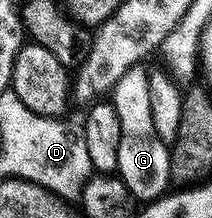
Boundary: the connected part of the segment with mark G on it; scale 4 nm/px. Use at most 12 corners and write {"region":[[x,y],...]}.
{"region":[[129,68],[111,93],[116,175],[134,200],[170,187],[170,145],[151,122],[149,72]]}

